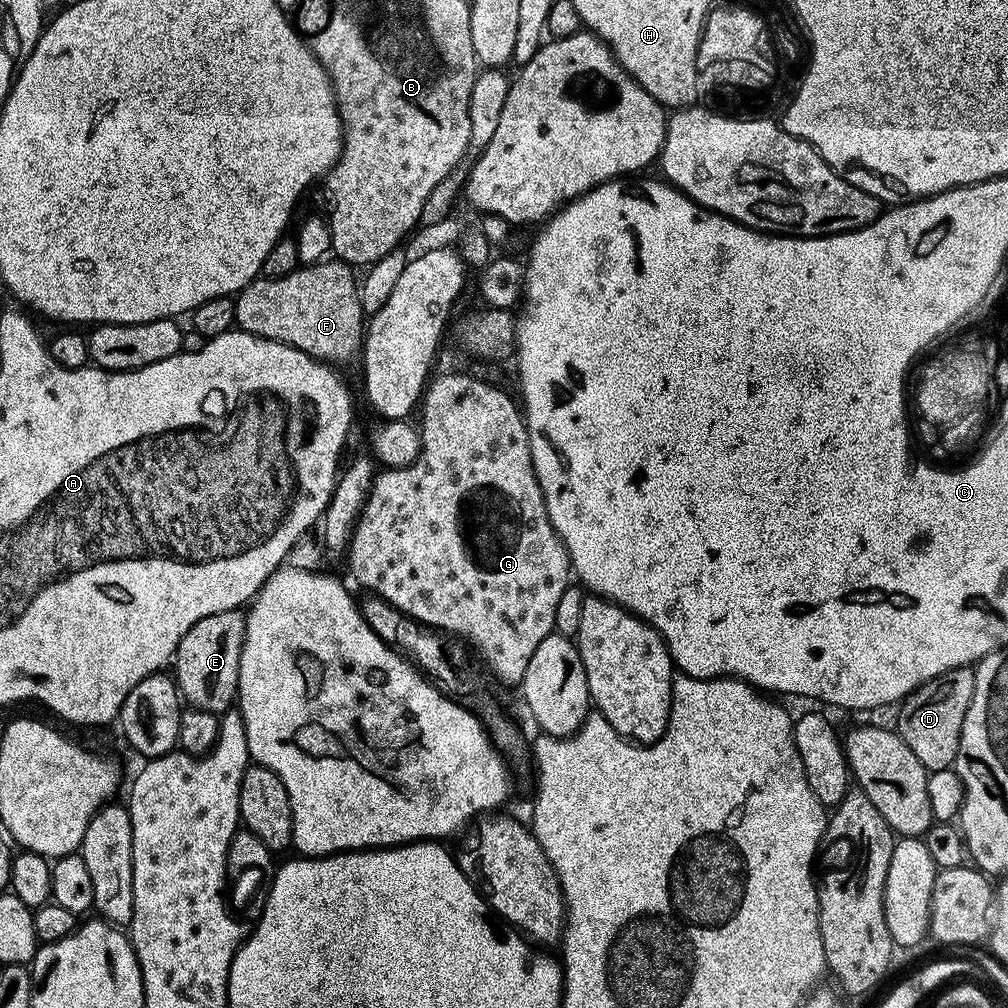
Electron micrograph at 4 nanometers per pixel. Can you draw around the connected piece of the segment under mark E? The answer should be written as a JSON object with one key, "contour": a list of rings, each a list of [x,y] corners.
{"contour":[[[240,610],[210,614],[194,622],[194,626],[190,626],[190,630],[186,630],[184,637],[176,644],[174,679],[179,695],[193,709],[223,714],[233,707],[238,696],[236,683],[240,673],[245,619],[245,613]]]}

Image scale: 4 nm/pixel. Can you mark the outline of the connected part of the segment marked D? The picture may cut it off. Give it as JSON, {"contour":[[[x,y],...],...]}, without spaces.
{"contour":[[[971,667],[957,668],[943,682],[929,682],[916,689],[899,705],[900,717],[894,723],[895,731],[900,733],[902,742],[914,750],[914,758],[918,758],[929,773],[951,769],[955,765],[962,722],[974,694],[975,681],[976,674]]]}

